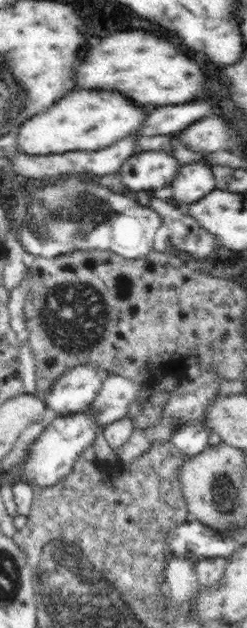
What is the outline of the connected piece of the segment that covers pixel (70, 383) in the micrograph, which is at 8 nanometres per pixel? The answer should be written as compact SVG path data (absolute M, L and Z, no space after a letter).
M78 364L69 368L48 392L42 394L46 407L57 416L89 409L104 377L99 364Z

